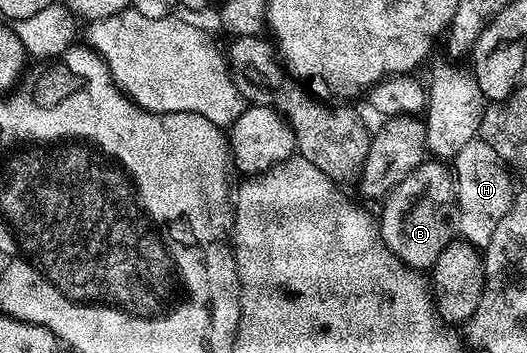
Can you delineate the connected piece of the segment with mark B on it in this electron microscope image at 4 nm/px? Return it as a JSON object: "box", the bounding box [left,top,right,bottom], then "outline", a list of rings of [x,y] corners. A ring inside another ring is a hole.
{"box":[378,161,457,273],"outline":[[[424,161],[394,187],[382,200],[383,212],[378,212],[379,232],[385,245],[403,264],[420,273],[430,272],[441,257],[441,249],[457,235],[455,177],[452,168],[443,161]]]}

